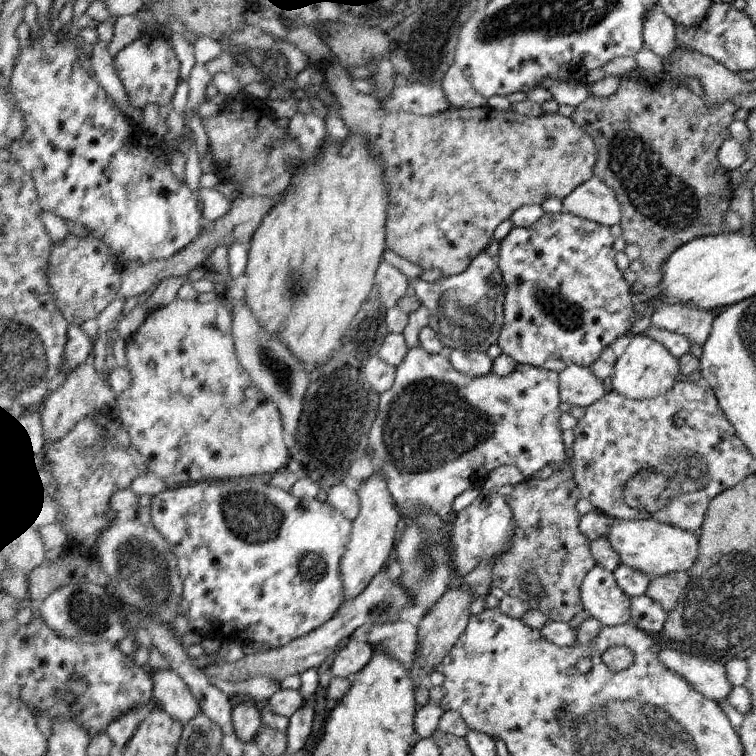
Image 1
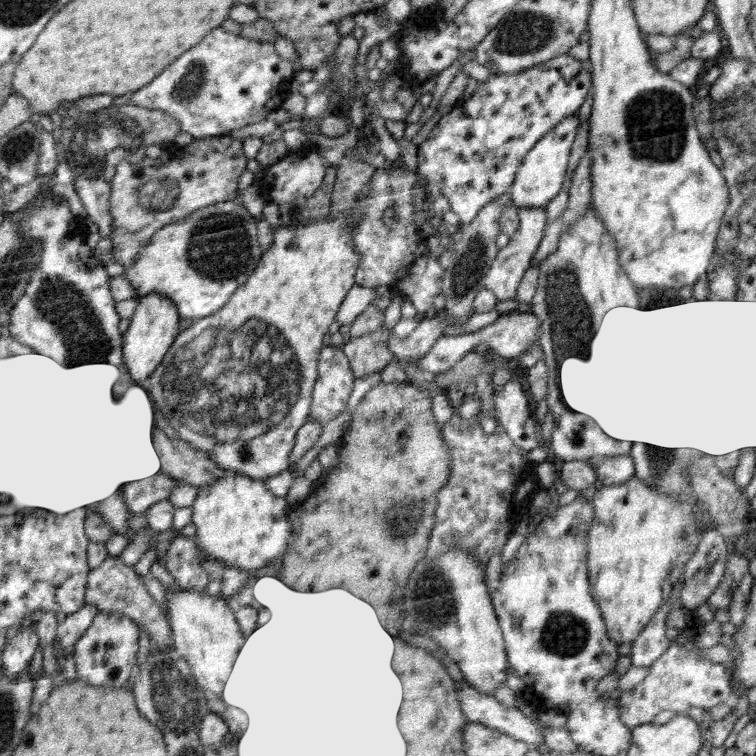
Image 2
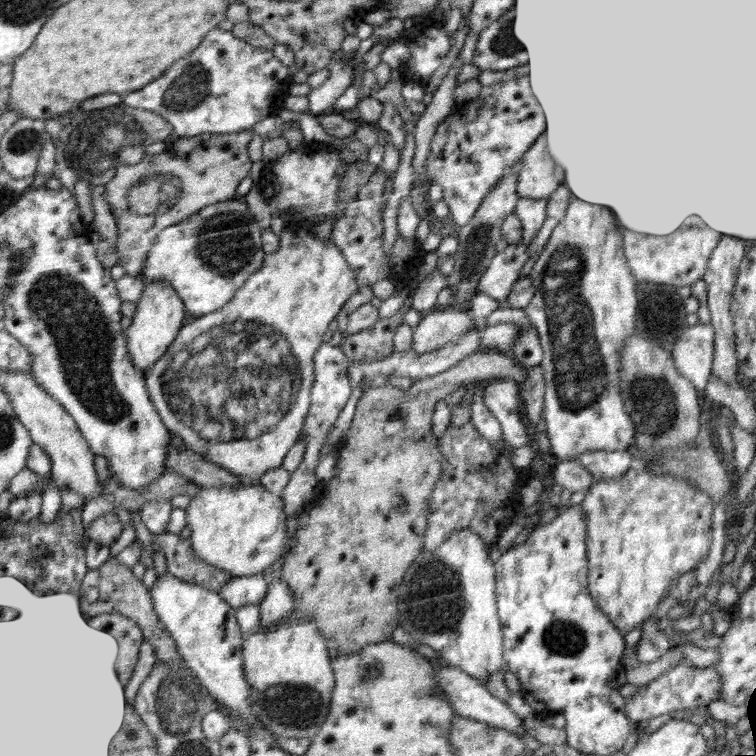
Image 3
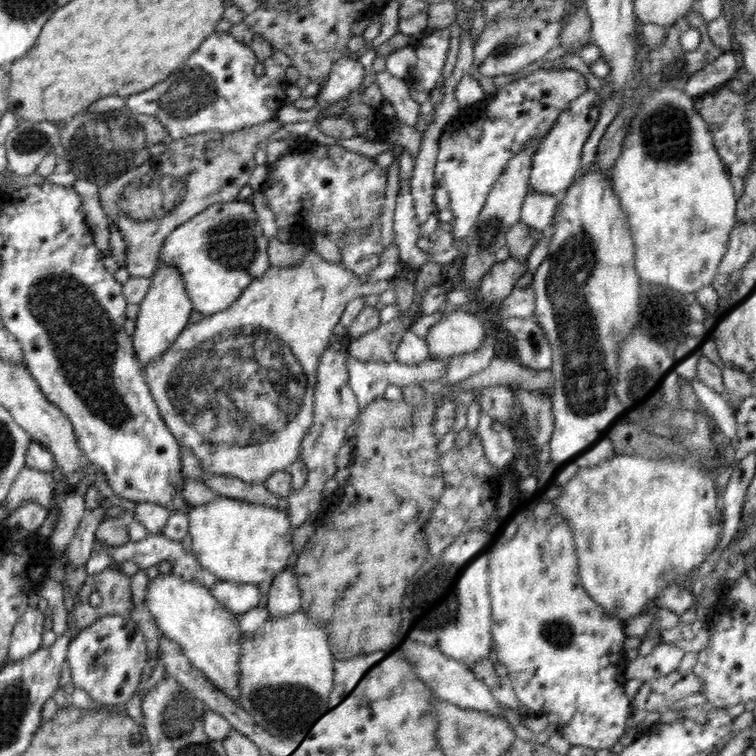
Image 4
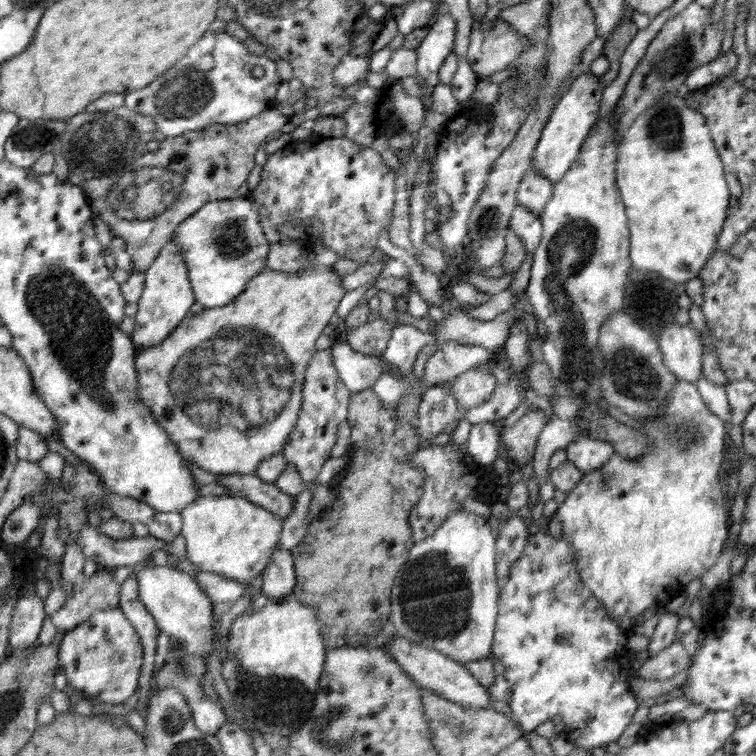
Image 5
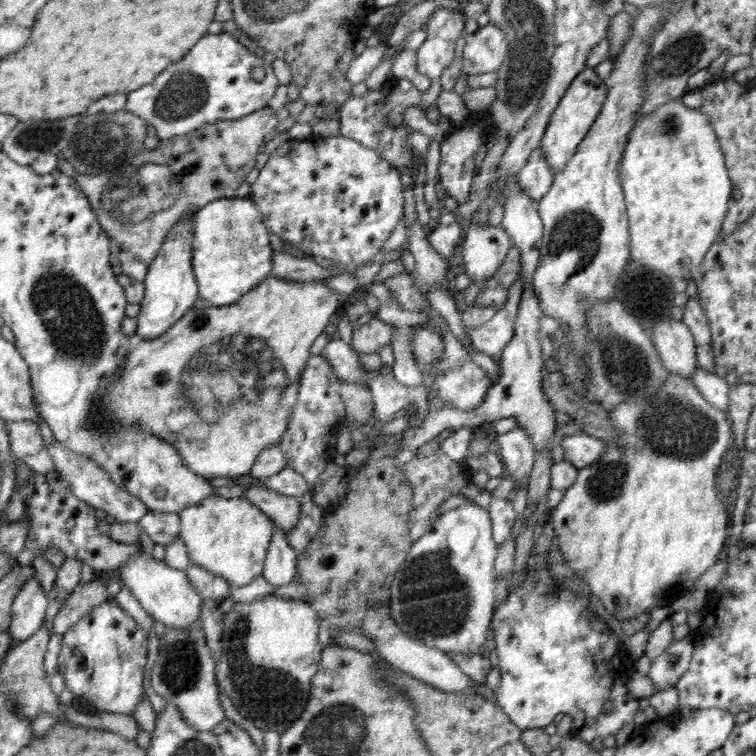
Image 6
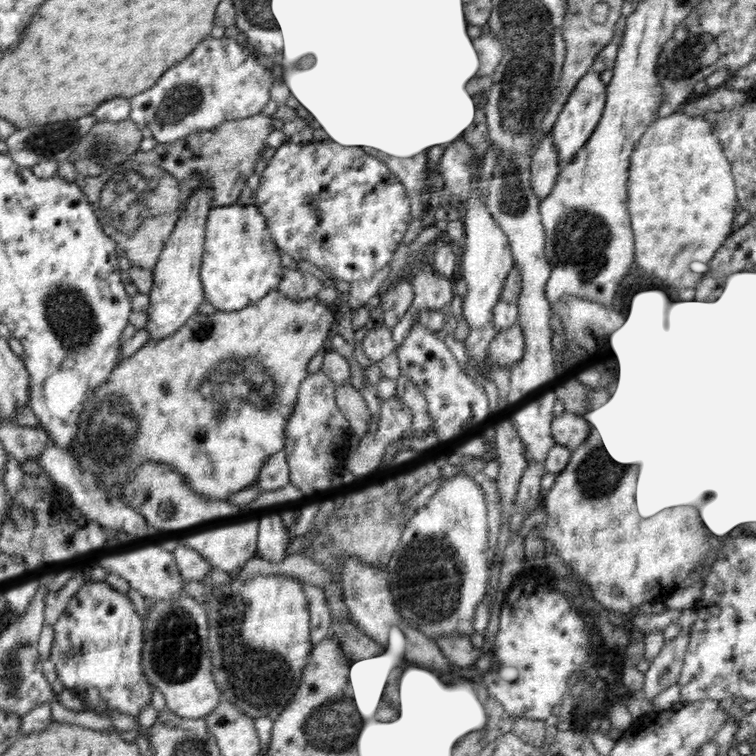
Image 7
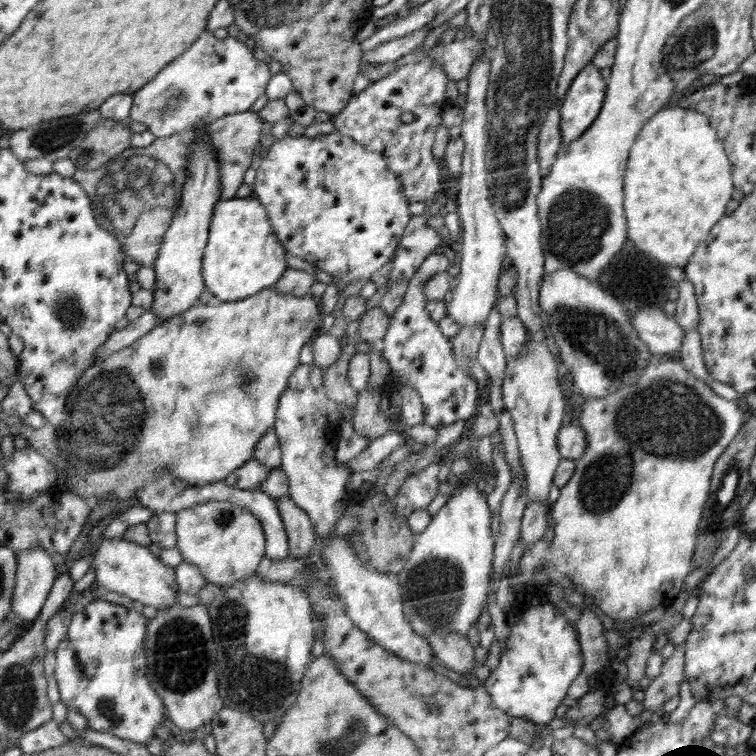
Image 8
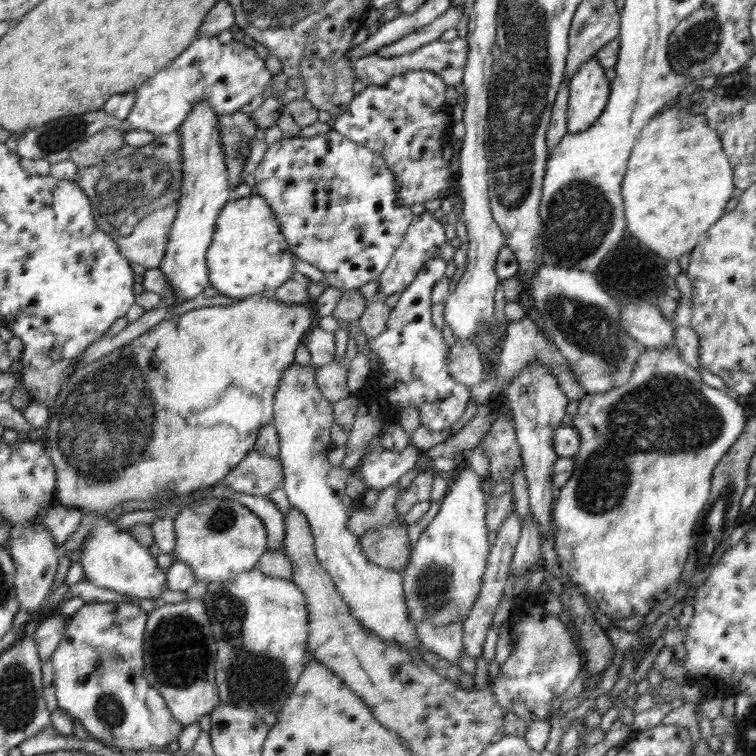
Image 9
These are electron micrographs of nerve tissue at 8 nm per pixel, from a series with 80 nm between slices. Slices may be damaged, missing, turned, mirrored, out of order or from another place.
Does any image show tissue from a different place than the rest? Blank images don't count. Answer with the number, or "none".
1

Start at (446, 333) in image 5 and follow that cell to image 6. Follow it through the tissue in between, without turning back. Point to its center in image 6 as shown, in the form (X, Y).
(491, 338)

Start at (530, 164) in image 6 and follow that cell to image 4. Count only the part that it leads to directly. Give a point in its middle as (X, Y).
(538, 212)

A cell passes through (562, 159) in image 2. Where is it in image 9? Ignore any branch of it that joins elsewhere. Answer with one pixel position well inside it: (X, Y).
(589, 91)

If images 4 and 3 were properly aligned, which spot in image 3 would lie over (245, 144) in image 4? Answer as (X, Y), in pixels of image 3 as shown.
(243, 142)

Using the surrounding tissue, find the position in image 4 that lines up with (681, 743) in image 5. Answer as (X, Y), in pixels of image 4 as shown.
(678, 740)

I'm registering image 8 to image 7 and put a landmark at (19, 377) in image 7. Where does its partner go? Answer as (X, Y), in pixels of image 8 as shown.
(16, 369)

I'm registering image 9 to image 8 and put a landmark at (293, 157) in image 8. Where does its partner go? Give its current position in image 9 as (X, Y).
(293, 157)

